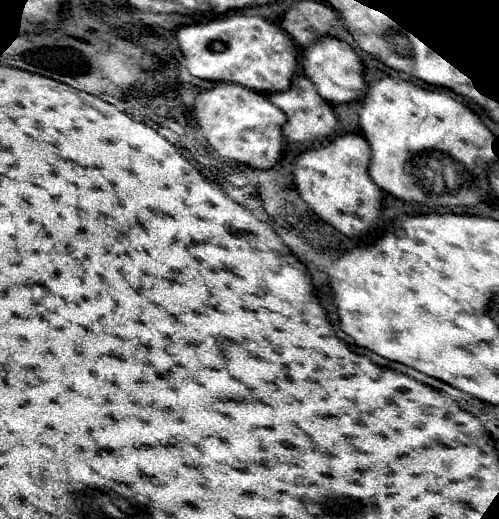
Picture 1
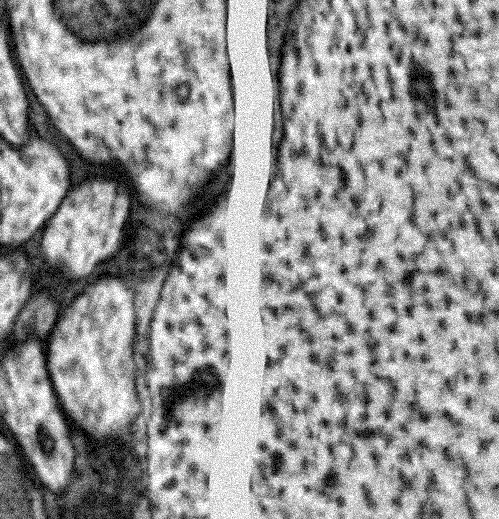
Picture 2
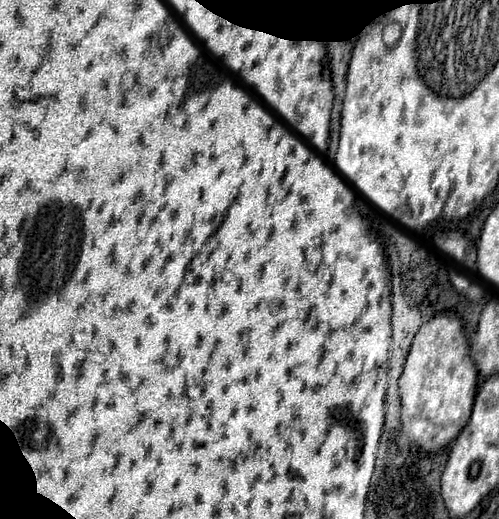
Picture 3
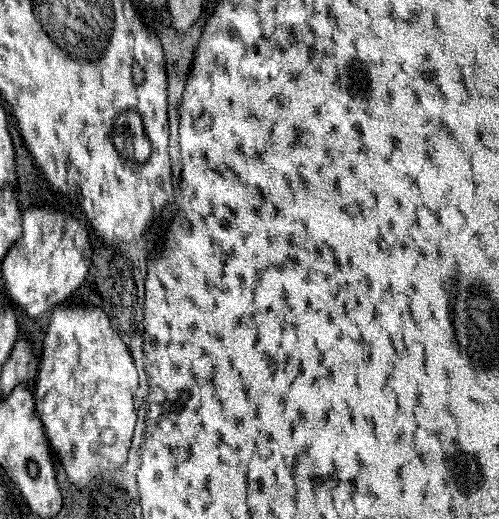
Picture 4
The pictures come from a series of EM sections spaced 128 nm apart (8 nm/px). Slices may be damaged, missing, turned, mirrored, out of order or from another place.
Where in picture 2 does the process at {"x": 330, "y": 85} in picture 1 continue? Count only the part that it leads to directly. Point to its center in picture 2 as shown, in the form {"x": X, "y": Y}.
{"x": 3, "y": 291}

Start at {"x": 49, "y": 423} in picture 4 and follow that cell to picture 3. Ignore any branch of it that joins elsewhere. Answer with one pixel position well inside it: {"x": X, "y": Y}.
{"x": 438, "y": 386}

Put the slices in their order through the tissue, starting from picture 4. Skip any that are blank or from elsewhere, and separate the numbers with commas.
4, 2, 3, 1

